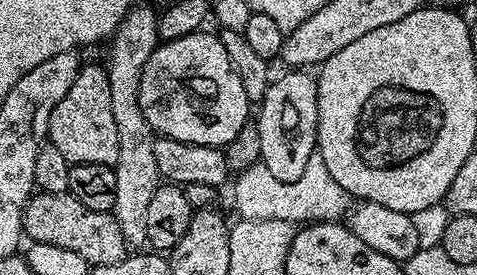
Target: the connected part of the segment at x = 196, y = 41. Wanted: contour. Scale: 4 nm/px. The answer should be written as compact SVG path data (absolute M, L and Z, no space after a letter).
M215 33L183 34L169 42L161 41L160 45L146 60L146 68L142 68L142 80L138 88L138 104L142 104L142 112L157 135L173 138L186 144L199 146L228 146L238 132L250 120L250 103L246 96L246 88L242 88L242 80L238 80L238 72L230 64L226 48Z

